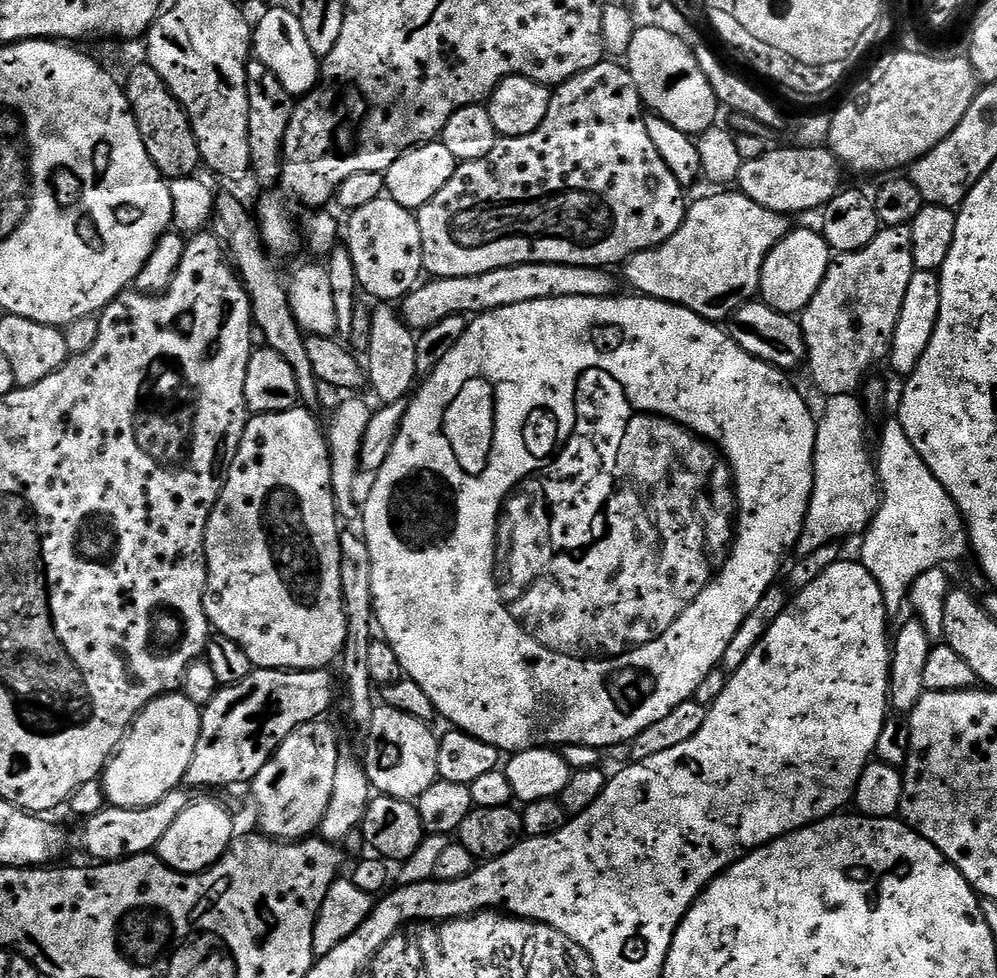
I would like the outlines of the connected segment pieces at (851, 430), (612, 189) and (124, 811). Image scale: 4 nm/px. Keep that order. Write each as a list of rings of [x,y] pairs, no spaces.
[[[853,394],[851,396],[830,396],[823,401],[824,413],[819,413],[818,423],[816,425],[816,441],[814,442],[814,490],[812,491],[812,497],[808,503],[808,513],[804,519],[804,525],[802,526],[802,534],[797,538],[794,545],[794,552],[797,557],[813,554],[816,550],[819,550],[826,546],[828,543],[843,541],[843,536],[848,536],[851,532],[857,532],[857,534],[863,533],[868,525],[874,518],[877,510],[880,506],[881,488],[880,480],[876,473],[876,462],[874,459],[873,449],[868,449],[868,416],[864,413],[866,411],[865,405],[862,403],[859,395]]]
[[[601,62],[590,70],[578,73],[565,84],[559,85],[552,92],[550,110],[546,110],[546,118],[538,130],[521,136],[505,136],[497,139],[494,150],[486,154],[486,158],[463,161],[457,167],[455,174],[415,213],[418,230],[422,230],[422,258],[424,272],[432,278],[462,278],[486,274],[490,270],[502,270],[506,266],[519,264],[573,264],[587,268],[607,269],[608,264],[623,265],[635,252],[645,252],[658,248],[672,237],[682,226],[686,203],[684,204],[685,189],[680,186],[678,179],[670,172],[670,167],[658,154],[653,139],[646,128],[646,109],[640,98],[640,91],[627,67],[620,62]]]
[[[177,790],[166,794],[166,798],[154,802],[154,806],[146,806],[145,808],[114,808],[106,806],[98,814],[89,816],[83,821],[84,829],[80,832],[80,844],[96,859],[93,860],[96,862],[125,860],[131,856],[143,856],[151,853],[156,844],[162,842],[162,834],[166,834],[166,830],[170,830],[170,826],[174,826],[174,818],[178,818],[178,814],[182,814],[182,810],[188,807],[190,796],[187,796],[187,794],[189,795],[187,791]]]

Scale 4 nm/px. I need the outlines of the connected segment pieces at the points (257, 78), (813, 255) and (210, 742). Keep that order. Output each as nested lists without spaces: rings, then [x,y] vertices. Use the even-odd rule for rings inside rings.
[[[255,58],[248,61],[248,97],[250,98],[250,158],[251,171],[264,184],[276,184],[280,179],[282,157],[284,155],[284,138],[290,126],[290,118],[294,107],[294,98],[278,82],[274,70],[270,70],[261,60]]]
[[[808,228],[789,231],[763,263],[758,293],[761,301],[779,313],[795,315],[803,312],[810,298],[818,294],[818,286],[822,286],[822,278],[826,278],[826,270],[833,259],[832,247],[824,241],[819,231],[811,232]]]
[[[261,668],[253,669],[253,672],[243,679],[242,682],[233,685],[225,685],[217,692],[215,698],[208,703],[201,711],[200,730],[198,736],[198,743],[195,746],[194,756],[191,758],[190,767],[184,775],[184,784],[189,788],[214,788],[216,786],[232,786],[234,784],[248,784],[251,780],[261,772],[262,766],[269,761],[273,753],[276,752],[278,746],[287,738],[290,733],[297,728],[298,725],[309,724],[310,721],[321,719],[327,715],[327,710],[334,700],[334,680],[329,669],[312,669],[310,671],[293,672],[289,669],[272,669]]]

